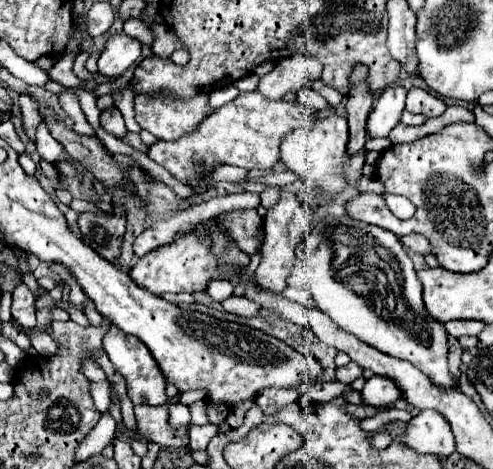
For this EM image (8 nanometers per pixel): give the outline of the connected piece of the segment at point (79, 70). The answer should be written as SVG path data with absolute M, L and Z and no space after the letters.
M82 51L75 59L75 62L72 67L72 71L74 74L82 79L82 80L89 80L91 79L91 74L85 68L85 63L89 57L89 54L85 51Z

